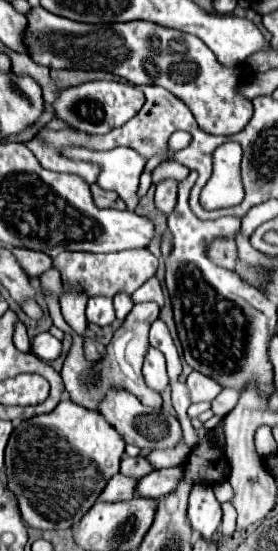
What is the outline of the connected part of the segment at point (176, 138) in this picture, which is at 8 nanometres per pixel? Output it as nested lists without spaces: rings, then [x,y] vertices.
[[[184,131],[174,132],[168,140],[168,152],[172,154],[186,148],[191,141],[191,135]]]

